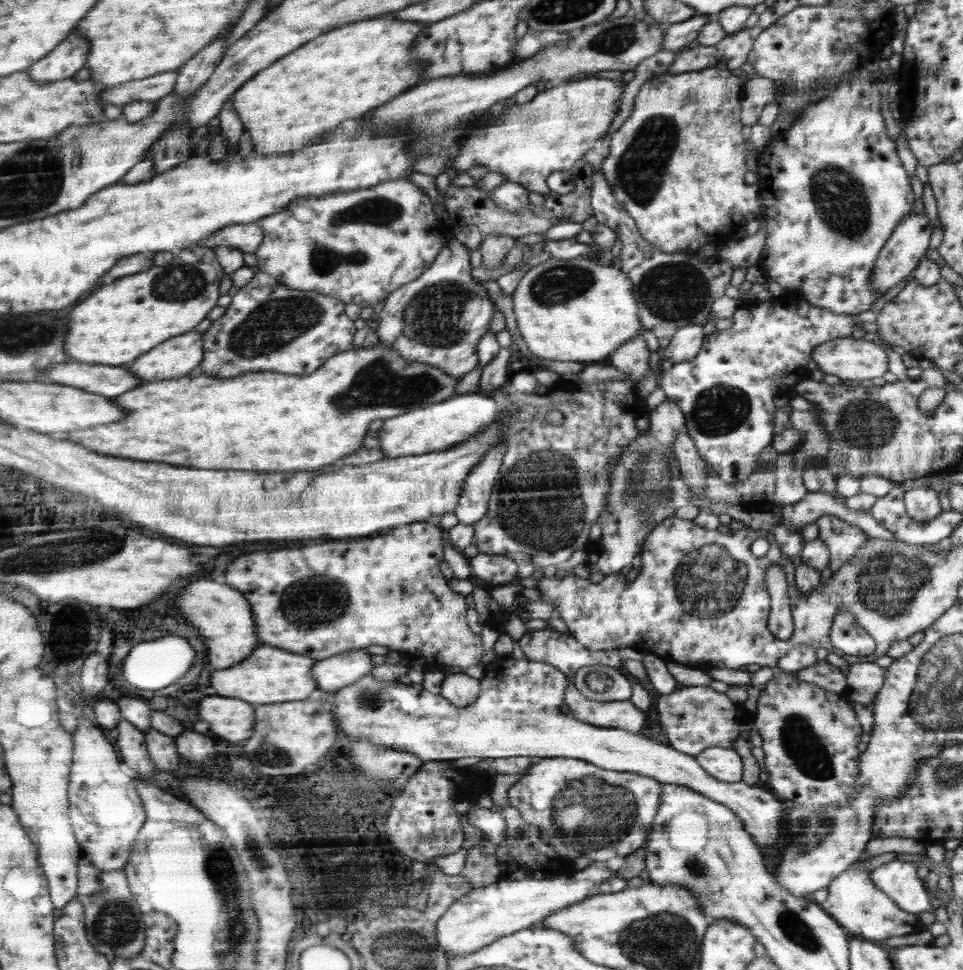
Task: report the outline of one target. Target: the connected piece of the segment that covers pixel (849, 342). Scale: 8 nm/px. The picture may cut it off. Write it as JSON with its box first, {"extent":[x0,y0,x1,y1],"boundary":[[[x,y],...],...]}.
{"extent":[813,336,888,384],"boundary":[[[857,336],[837,338],[822,344],[814,350],[813,358],[820,371],[853,383],[869,384],[871,379],[883,377],[888,372],[888,356],[884,348],[874,341],[868,342]]]}

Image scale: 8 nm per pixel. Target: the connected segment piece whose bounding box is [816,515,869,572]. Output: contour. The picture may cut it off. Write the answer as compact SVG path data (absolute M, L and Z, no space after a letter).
M832 515L821 516L817 522L818 537L826 541L830 557L829 567L832 572L841 570L865 546L869 535L854 525L850 525Z

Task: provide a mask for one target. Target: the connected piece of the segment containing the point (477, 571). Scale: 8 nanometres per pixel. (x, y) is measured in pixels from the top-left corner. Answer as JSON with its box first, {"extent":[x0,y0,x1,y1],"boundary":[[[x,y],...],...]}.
{"extent":[469,553,518,586],"boundary":[[[478,553],[469,558],[472,576],[490,582],[492,586],[508,584],[516,578],[518,566],[510,557],[499,554]]]}

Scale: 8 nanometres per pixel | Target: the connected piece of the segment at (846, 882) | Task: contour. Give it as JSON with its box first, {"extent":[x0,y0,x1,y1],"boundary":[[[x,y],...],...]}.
{"extent":[821,865,925,942],"boundary":[[[856,865],[850,867],[829,885],[828,893],[828,898],[821,903],[822,908],[825,908],[825,911],[851,934],[862,939],[876,942],[896,936],[906,936],[925,928],[918,921],[917,914],[906,912],[892,897],[873,884],[872,871],[868,868]]]}

